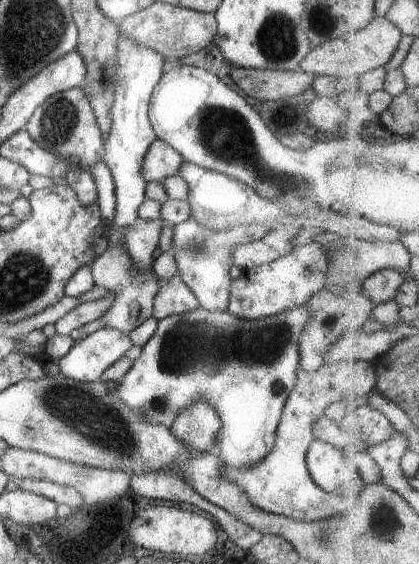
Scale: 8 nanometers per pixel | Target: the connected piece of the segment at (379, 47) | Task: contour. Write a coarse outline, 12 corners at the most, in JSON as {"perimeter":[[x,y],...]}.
{"perimeter":[[377,16],[312,48],[295,71],[359,78],[385,68],[401,28]]}

